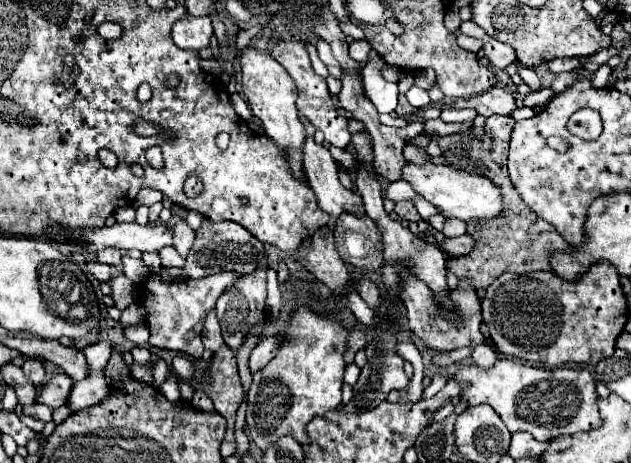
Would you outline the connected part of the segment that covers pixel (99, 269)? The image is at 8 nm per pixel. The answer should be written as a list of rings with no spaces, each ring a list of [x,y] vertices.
[[[90,260],[88,262],[88,272],[90,274],[94,274],[94,278],[96,280],[100,280],[100,282],[104,282],[104,280],[110,280],[110,276],[112,276],[112,272],[110,272],[112,268],[108,266],[108,264],[100,264],[100,262],[94,262],[94,260]]]

